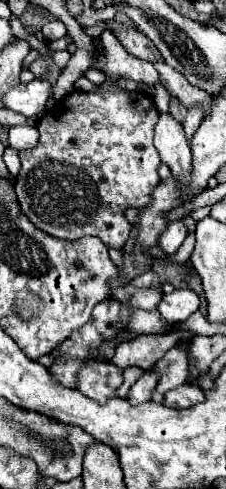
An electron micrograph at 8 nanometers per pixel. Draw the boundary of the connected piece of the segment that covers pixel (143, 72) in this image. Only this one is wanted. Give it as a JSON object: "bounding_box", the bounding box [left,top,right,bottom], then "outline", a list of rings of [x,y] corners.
{"bounding_box":[101,31,159,85],"outline":[[[111,31],[101,33],[101,43],[107,51],[107,61],[103,65],[103,73],[107,77],[113,77],[113,79],[127,77],[133,81],[149,81],[149,85],[155,85],[159,81],[159,75],[153,63],[127,53]]]}

